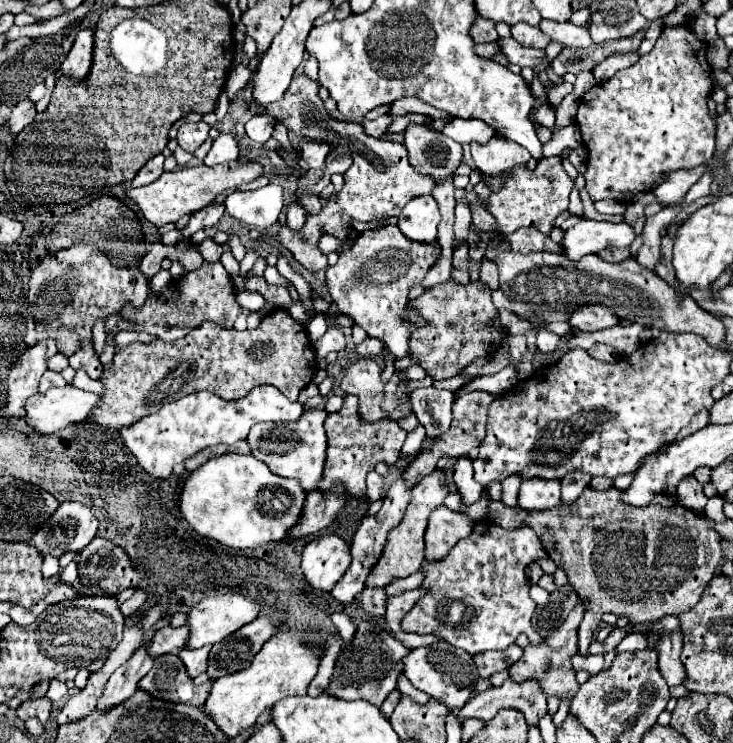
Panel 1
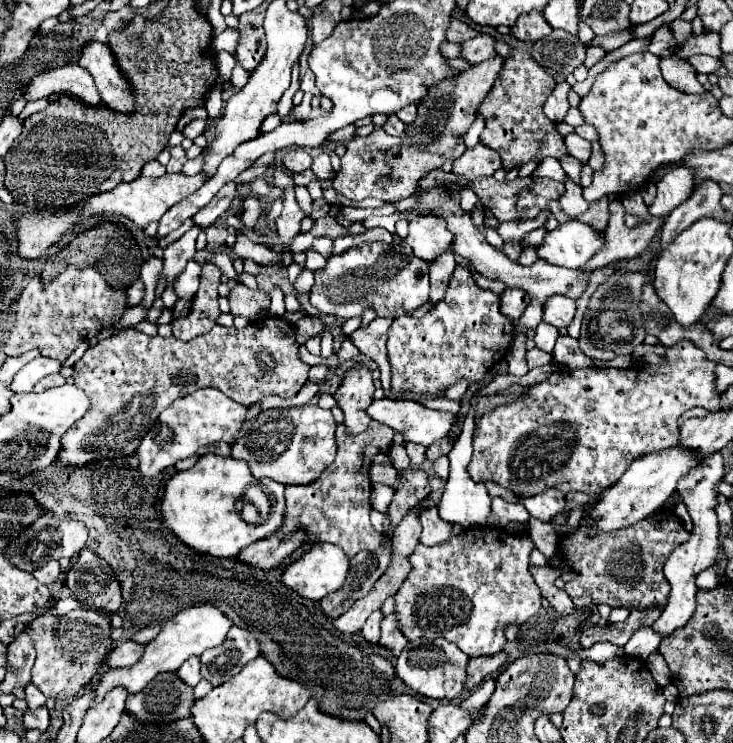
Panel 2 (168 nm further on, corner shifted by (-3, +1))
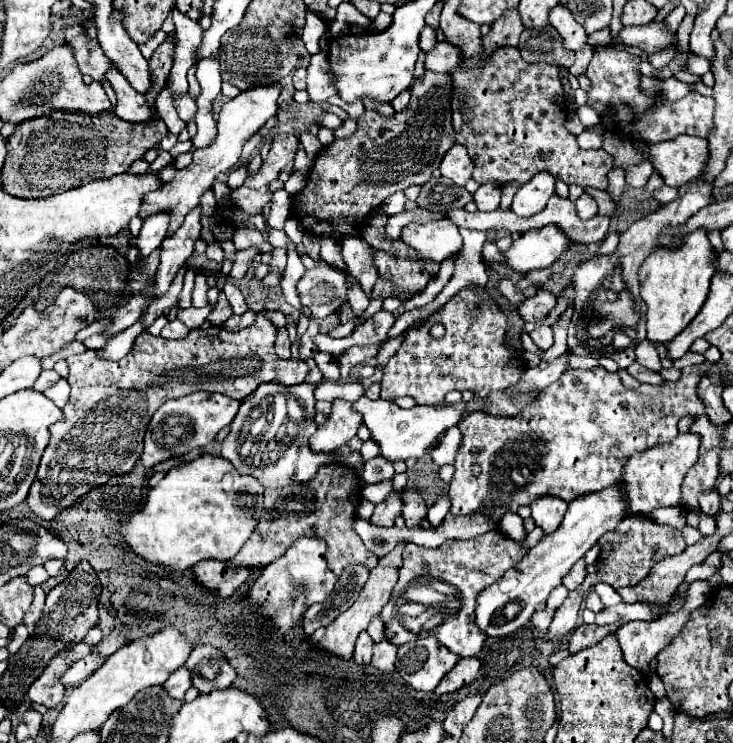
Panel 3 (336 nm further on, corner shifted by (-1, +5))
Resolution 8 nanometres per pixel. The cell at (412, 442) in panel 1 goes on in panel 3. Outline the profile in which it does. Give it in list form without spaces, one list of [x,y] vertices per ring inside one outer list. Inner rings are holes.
[[[260,384],[252,396],[240,402],[238,414],[230,422],[230,432],[222,442],[222,458],[226,458],[240,474],[254,476],[264,488],[282,490],[294,482],[302,484],[318,472],[330,458],[342,458],[352,467],[362,464],[360,452],[351,451],[348,445],[336,454],[314,454],[308,438],[316,432],[314,422],[314,388],[316,384]]]

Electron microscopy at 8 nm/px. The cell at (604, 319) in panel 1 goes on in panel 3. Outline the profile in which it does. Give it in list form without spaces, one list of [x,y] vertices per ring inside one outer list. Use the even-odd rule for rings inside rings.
[[[538,290],[532,298],[524,298],[516,308],[524,322],[540,322],[556,306],[556,296],[546,290]]]

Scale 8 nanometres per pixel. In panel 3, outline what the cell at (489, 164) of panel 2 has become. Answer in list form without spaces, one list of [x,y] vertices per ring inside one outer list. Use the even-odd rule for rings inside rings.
[[[454,144],[446,152],[446,156],[442,158],[442,164],[440,164],[440,174],[450,178],[458,186],[464,186],[468,182],[468,178],[472,176],[472,170],[474,170],[474,164],[468,158],[468,152],[462,144]]]

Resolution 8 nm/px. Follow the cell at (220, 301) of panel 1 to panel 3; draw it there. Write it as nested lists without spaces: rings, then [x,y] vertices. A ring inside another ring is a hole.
[[[176,318],[176,320],[172,320],[172,322],[168,322],[166,326],[164,326],[164,330],[162,330],[162,334],[160,336],[164,336],[164,338],[182,338],[182,336],[186,336],[190,330]]]

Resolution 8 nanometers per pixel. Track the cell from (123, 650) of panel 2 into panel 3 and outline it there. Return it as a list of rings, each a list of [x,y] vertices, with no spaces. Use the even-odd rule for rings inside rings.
[[[88,654],[86,658],[78,660],[74,666],[70,666],[64,674],[62,674],[62,684],[66,684],[66,688],[78,686],[82,680],[86,680],[91,676],[102,664],[104,664],[104,656],[98,654]]]

